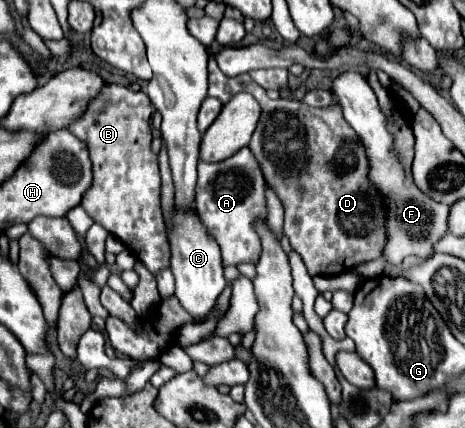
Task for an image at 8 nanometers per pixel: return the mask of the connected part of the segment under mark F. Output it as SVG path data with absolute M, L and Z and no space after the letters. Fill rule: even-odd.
M348 70L334 80L332 90L342 104L344 118L356 130L366 148L366 156L370 160L370 180L376 184L376 188L380 188L380 194L384 196L388 208L388 244L384 248L386 260L390 264L400 264L410 254L428 258L432 254L432 244L446 234L448 206L424 196L414 182L406 184L402 164L398 162L398 156L390 152L392 134L386 130L386 116L380 112L376 94L370 88L368 80L360 72Z

